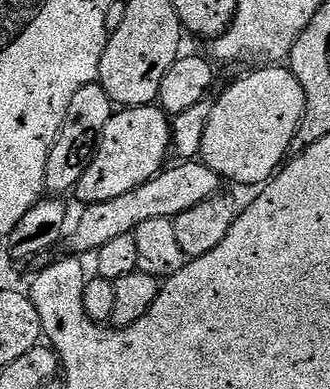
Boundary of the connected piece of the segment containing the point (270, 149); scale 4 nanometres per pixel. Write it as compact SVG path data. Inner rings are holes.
M258 67L255 73L239 79L230 85L210 107L208 127L204 127L204 143L200 160L208 166L223 182L234 185L254 185L261 187L282 168L291 152L290 144L300 127L300 119L304 115L306 100L304 87L294 78L286 67Z

